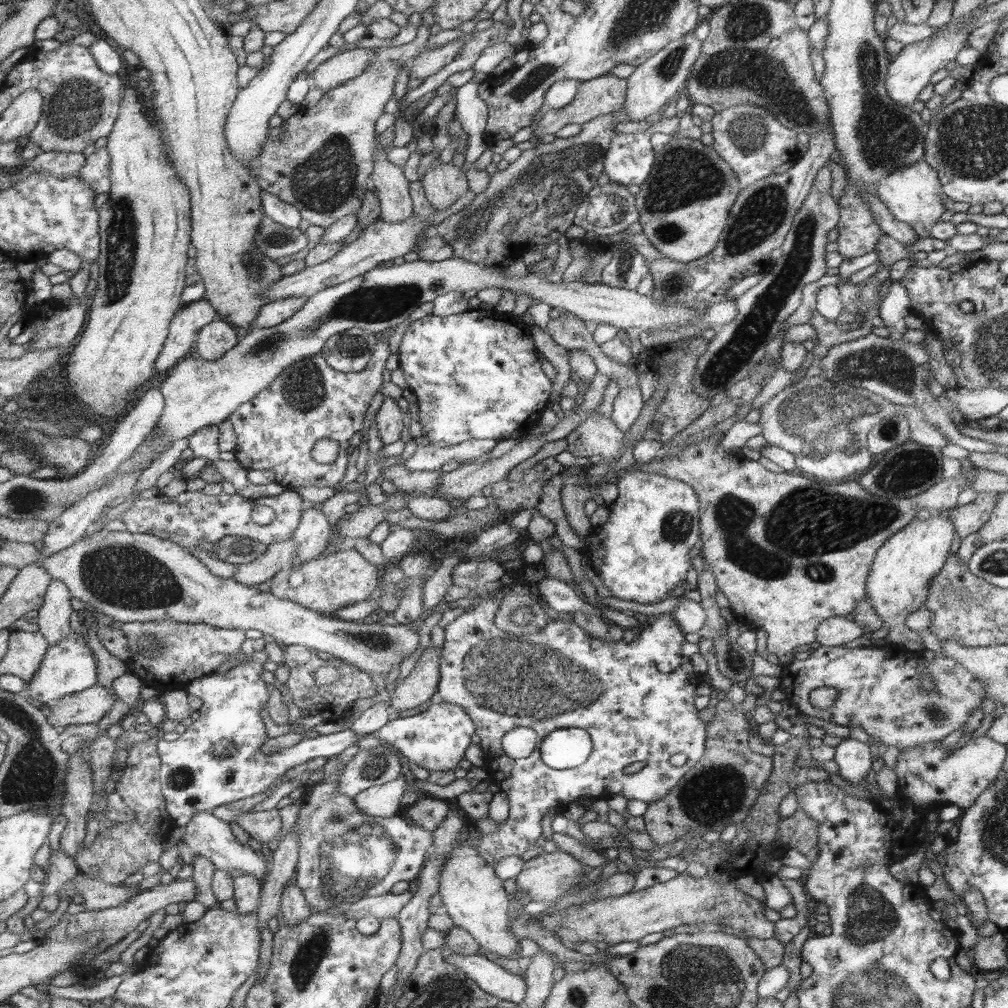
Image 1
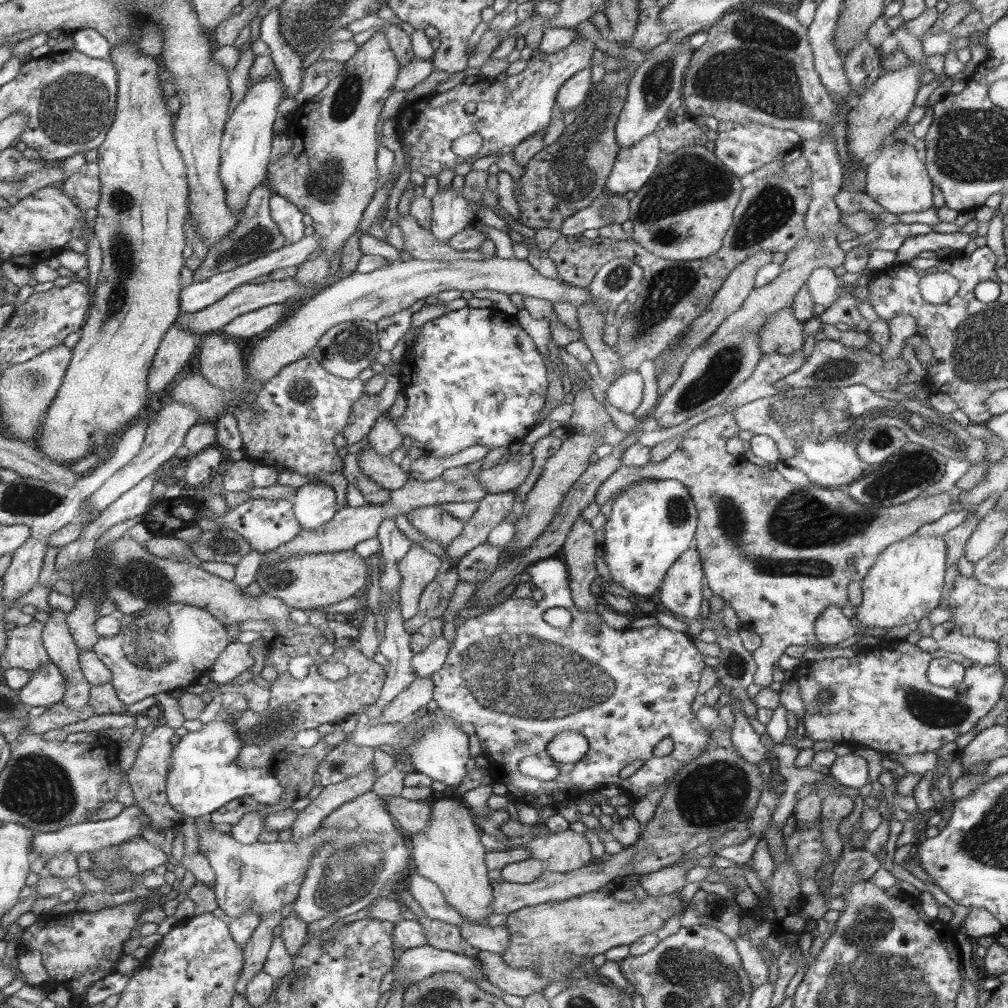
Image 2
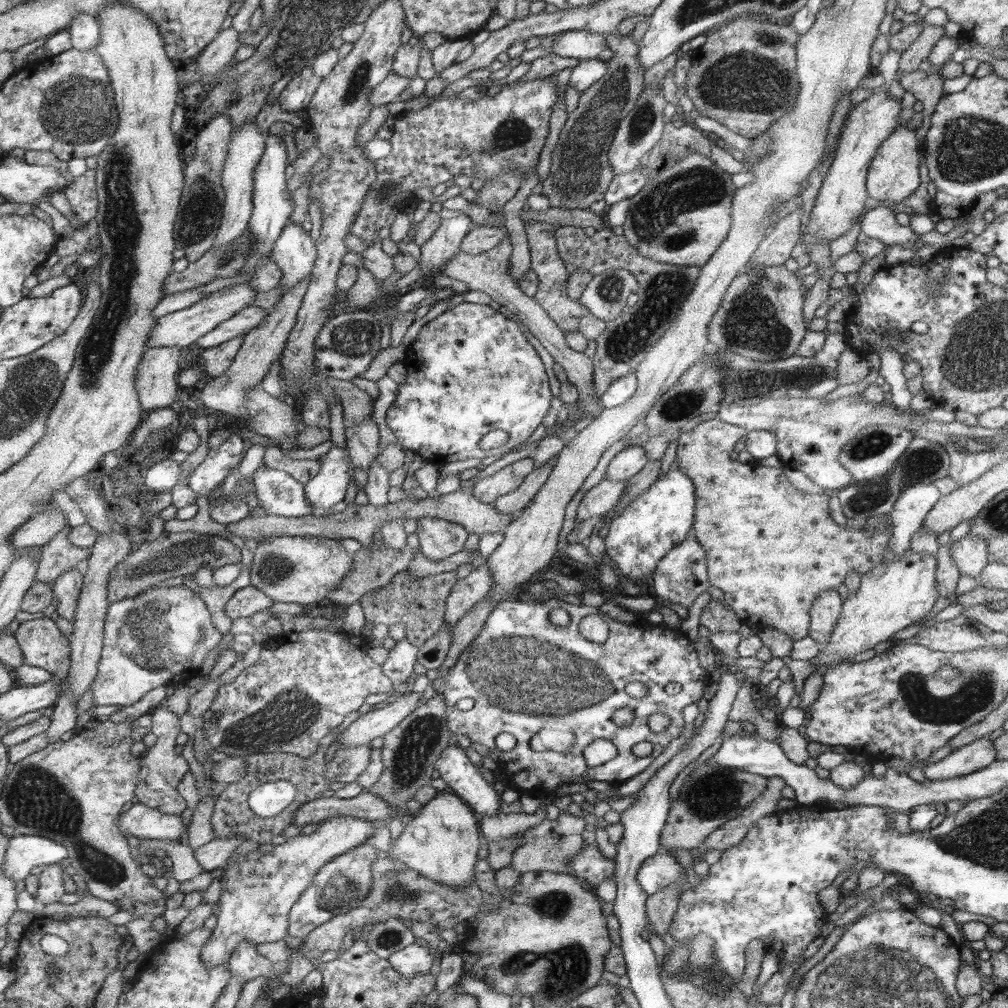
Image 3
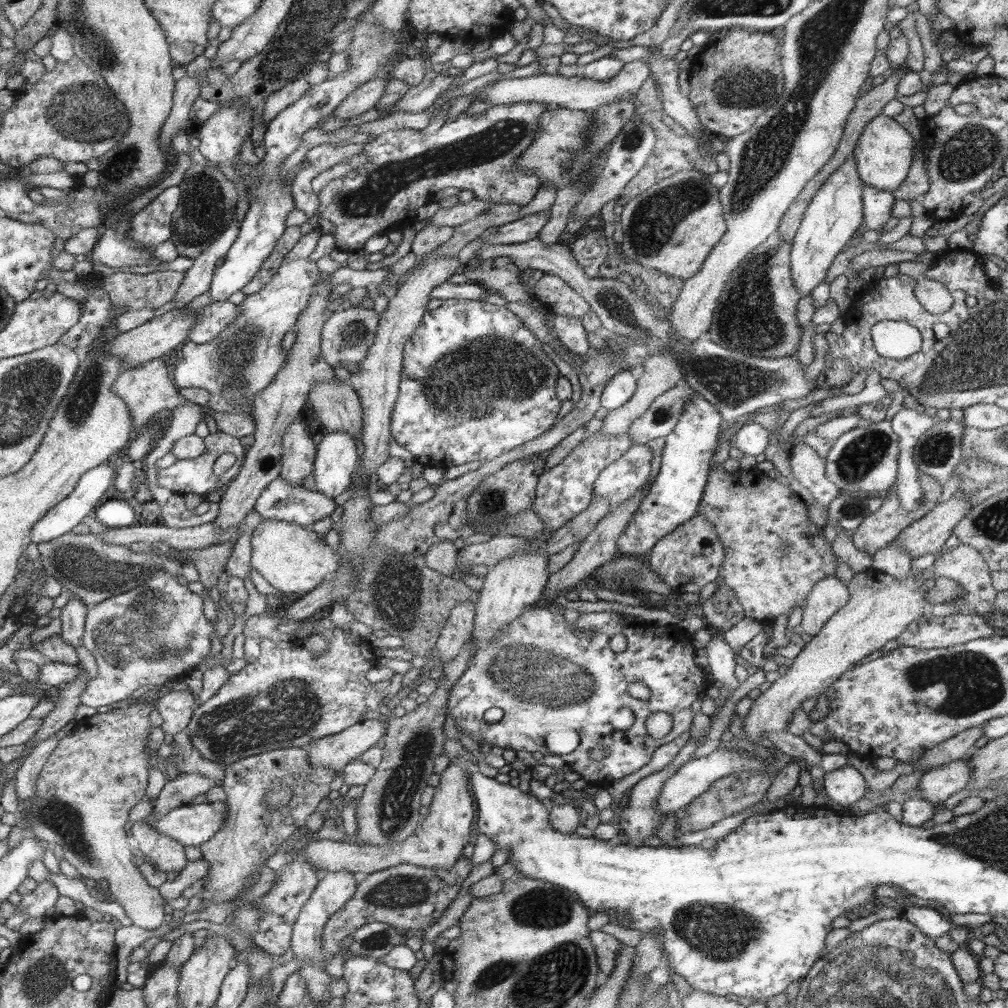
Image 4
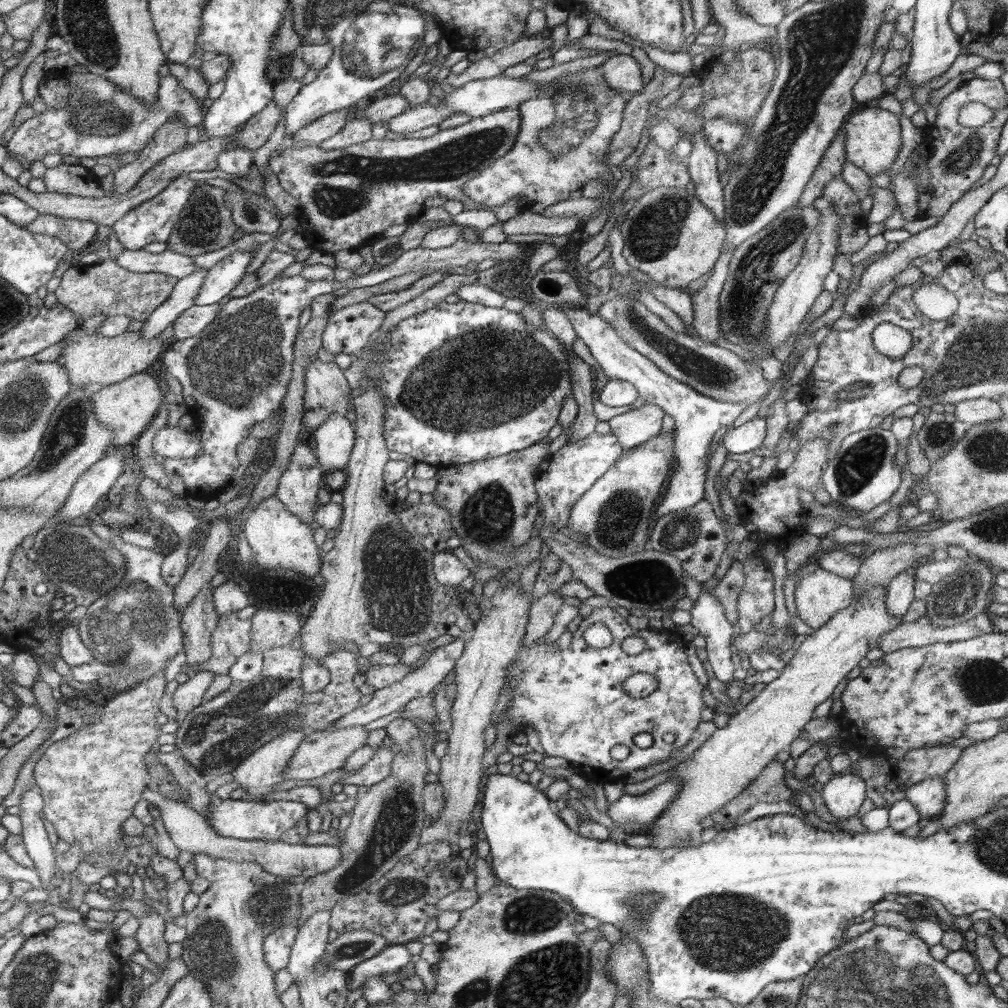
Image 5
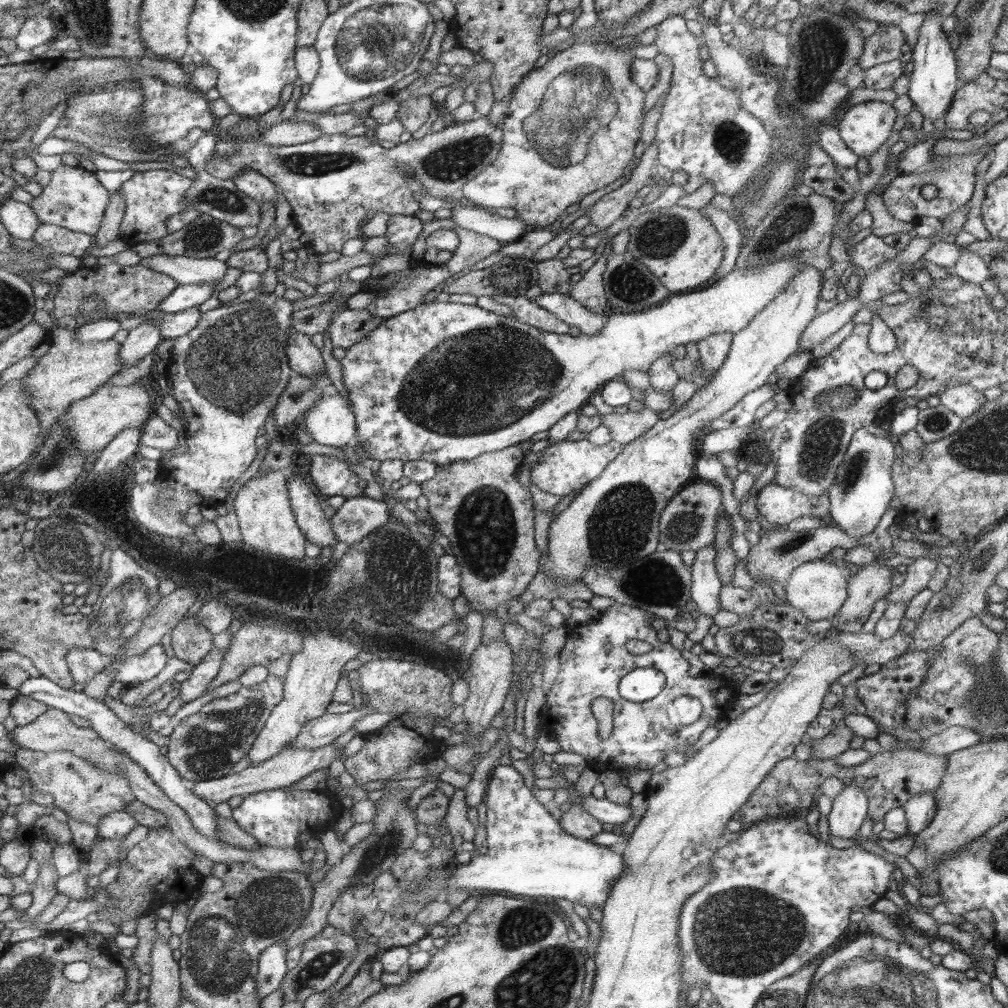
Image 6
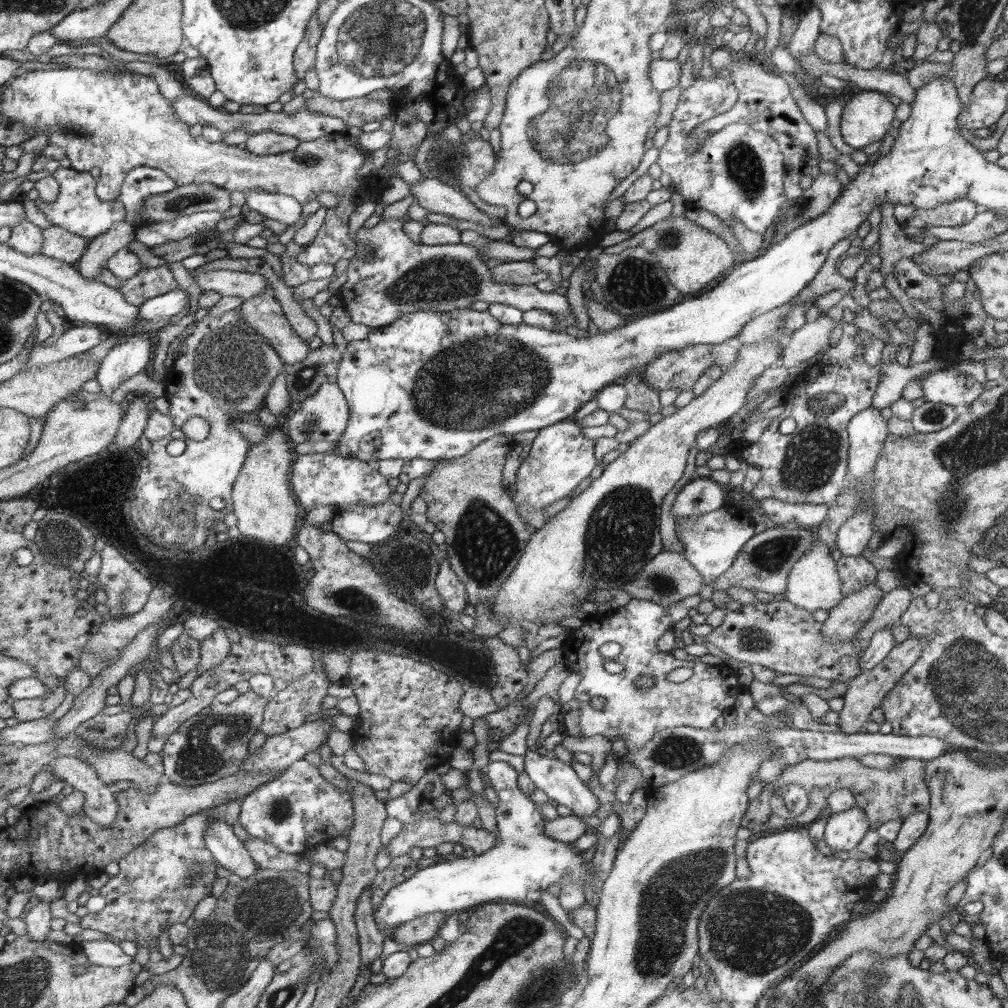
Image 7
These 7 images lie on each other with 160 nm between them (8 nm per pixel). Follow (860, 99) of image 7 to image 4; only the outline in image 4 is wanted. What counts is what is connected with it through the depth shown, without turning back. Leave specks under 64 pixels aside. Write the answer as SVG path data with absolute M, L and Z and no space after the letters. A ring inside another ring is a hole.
M883 113L876 116L864 127L853 152L860 180L877 189L892 192L907 177L913 160L914 145L914 137L901 122Z

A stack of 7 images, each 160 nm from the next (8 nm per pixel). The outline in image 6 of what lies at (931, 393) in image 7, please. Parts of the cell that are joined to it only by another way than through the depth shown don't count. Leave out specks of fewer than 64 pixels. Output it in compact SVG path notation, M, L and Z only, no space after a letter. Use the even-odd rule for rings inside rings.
M966 384L956 386L956 388L949 387L948 390L944 390L940 394L939 399L948 410L962 418L968 418L971 414L974 414L974 411L987 401L982 392L978 392L974 386Z

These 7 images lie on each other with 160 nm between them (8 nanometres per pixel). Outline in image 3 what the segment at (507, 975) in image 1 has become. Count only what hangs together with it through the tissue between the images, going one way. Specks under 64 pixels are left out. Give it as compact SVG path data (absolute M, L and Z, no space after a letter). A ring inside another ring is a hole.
M417 943L406 946L398 952L393 952L387 960L404 978L430 973L430 968L434 964L434 957L432 957L430 949Z

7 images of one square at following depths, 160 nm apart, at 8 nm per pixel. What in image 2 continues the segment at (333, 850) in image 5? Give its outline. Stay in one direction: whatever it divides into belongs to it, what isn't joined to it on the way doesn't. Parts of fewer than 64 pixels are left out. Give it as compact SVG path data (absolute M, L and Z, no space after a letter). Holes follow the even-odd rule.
M437 796L432 804L432 818L428 826L420 832L412 833L412 847L415 848L415 864L413 870L420 876L435 882L445 896L446 902L458 911L458 914L468 922L484 921L494 912L491 911L491 902L494 901L494 888L488 880L488 870L484 864L486 848L480 842L480 830L474 822L474 812L462 806L456 800Z

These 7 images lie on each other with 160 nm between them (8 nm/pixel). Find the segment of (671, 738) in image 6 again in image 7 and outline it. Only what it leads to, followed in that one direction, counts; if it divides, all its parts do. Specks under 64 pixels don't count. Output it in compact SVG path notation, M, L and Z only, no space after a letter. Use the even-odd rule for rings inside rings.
M631 598L626 605L618 607L608 616L602 616L600 620L590 618L572 623L572 629L566 635L561 649L566 666L572 672L582 675L574 698L581 703L579 722L583 738L602 734L613 742L616 736L622 736L622 740L627 740L627 752L642 749L652 737L664 729L683 726L703 729L714 727L716 718L720 718L726 708L734 704L736 696L747 691L738 682L737 671L725 664L712 666L700 660L676 660L672 653L660 652L656 648L656 642L664 632L668 632L670 624L672 620L666 607L639 598ZM606 642L618 642L622 647L619 655L613 658L624 666L617 675L604 669L604 662L608 658L602 656L598 648ZM682 666L693 669L694 673L687 681L674 683L666 679L669 672ZM641 676L651 676L655 680L654 686L639 689L636 683ZM594 696L605 698L601 710L590 705Z

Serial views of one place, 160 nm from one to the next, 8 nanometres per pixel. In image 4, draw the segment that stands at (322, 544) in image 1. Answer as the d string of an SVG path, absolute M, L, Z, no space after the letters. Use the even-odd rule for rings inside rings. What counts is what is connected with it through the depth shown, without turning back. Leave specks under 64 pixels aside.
M334 431L324 434L316 454L313 469L316 488L328 498L342 494L352 484L352 474L358 466L356 442L350 434Z

